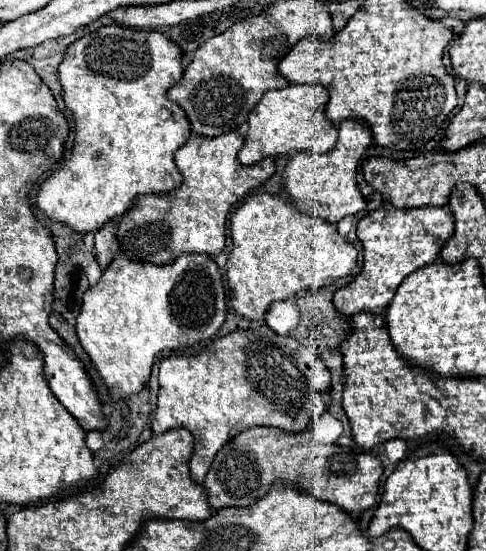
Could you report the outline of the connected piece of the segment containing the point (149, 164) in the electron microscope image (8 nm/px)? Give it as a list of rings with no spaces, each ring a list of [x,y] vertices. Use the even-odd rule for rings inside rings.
[[[117,24],[103,26],[67,48],[59,64],[63,100],[75,120],[75,148],[63,168],[55,170],[37,192],[37,208],[51,220],[61,222],[77,234],[95,234],[109,220],[125,214],[137,196],[169,194],[183,182],[173,154],[191,138],[185,112],[167,98],[167,90],[183,78],[181,50],[161,32],[133,30]]]

